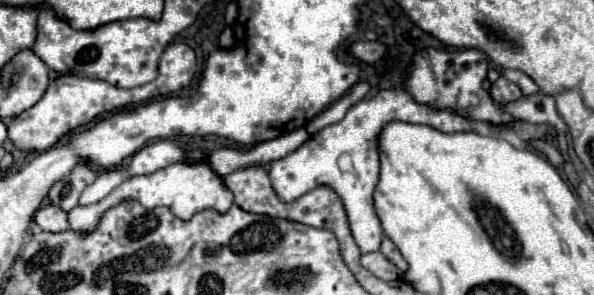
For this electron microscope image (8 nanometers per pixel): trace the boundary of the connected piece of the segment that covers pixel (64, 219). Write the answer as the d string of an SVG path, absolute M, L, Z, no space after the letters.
M52 205L38 209L36 215L34 215L34 221L38 223L38 227L42 231L58 233L58 231L68 229L68 215L64 211L60 211L60 207L52 207Z

